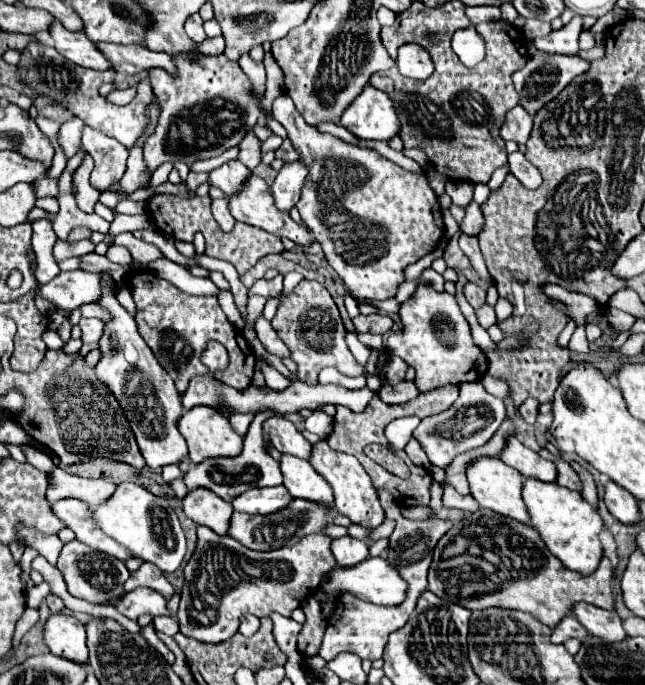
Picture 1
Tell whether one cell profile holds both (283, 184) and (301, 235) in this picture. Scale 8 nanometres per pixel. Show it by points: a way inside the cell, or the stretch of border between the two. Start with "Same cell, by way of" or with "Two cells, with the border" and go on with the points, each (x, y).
Two cells, with the border (270, 188), (274, 198), (274, 205), (276, 206), (276, 209), (279, 209), (282, 213), (289, 214)

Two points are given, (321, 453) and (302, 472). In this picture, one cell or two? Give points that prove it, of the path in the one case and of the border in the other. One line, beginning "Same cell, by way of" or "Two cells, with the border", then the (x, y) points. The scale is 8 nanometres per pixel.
Two cells, with the border (308, 460), (309, 464), (312, 465), (312, 467), (316, 470), (316, 473), (319, 473), (330, 484), (334, 496), (333, 508)

